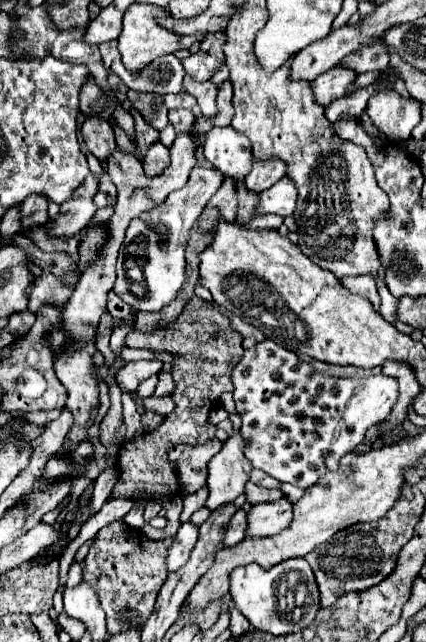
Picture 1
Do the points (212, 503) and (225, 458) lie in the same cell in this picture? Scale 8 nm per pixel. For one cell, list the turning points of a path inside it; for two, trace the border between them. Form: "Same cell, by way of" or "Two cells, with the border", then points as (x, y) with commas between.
Same cell, by way of (222, 481)

